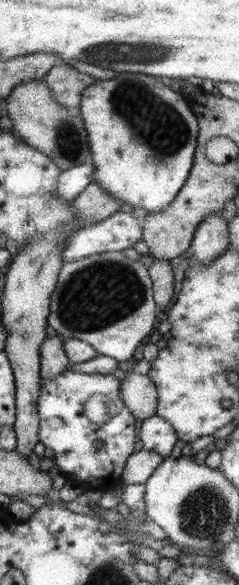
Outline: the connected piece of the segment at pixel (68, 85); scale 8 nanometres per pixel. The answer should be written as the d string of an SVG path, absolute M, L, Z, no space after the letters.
M55 64L44 77L57 103L64 105L63 109L77 111L80 108L83 90L89 82L97 81L90 75L79 72L70 65Z

